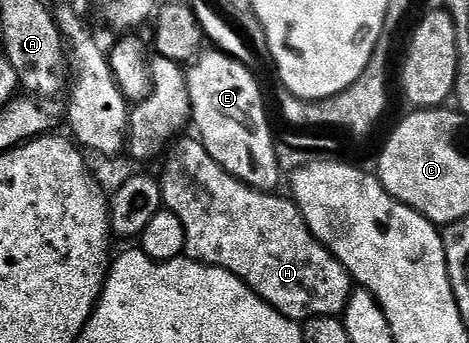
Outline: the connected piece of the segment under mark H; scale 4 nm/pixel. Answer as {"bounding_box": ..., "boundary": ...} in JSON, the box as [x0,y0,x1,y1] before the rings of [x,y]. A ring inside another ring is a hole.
{"bounding_box":[160,138,352,322],"boundary":[[[197,138],[186,139],[179,139],[165,153],[164,161],[166,160],[166,165],[162,168],[162,176],[160,175],[162,203],[165,211],[176,214],[176,218],[180,218],[180,223],[184,225],[184,238],[186,239],[185,255],[189,259],[195,260],[198,264],[211,264],[213,268],[222,268],[224,271],[232,273],[236,278],[243,280],[264,302],[268,302],[277,312],[284,314],[288,319],[295,322],[305,322],[317,316],[341,317],[346,311],[346,303],[350,301],[352,291],[350,271],[311,234],[309,226],[306,225],[302,217],[302,211],[294,203],[293,199],[287,198],[285,195],[282,197],[282,194],[257,192],[256,189],[249,188],[247,184],[240,182],[232,174],[228,174],[228,170],[224,170],[224,166],[220,166],[220,162],[216,162],[216,158],[212,158],[212,154],[208,154],[208,150],[201,140]]]}

